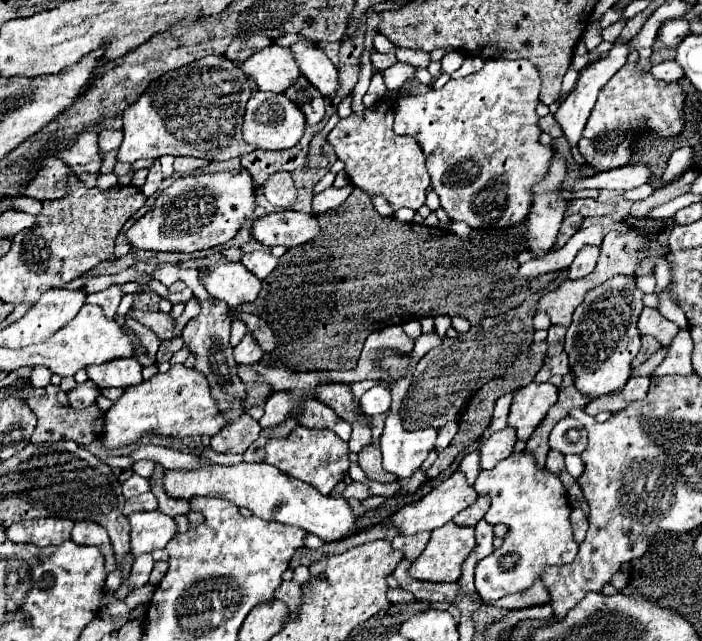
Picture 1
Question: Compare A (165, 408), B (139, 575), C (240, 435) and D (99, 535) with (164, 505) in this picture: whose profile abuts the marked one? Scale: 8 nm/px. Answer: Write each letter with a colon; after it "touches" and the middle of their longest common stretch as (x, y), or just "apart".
A: apart
B: apart
C: apart
D: apart

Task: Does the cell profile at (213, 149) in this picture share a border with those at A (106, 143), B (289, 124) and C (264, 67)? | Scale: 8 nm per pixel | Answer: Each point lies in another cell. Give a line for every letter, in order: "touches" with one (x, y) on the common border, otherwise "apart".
A: touches (121, 140)
B: touches (241, 124)
C: touches (245, 74)

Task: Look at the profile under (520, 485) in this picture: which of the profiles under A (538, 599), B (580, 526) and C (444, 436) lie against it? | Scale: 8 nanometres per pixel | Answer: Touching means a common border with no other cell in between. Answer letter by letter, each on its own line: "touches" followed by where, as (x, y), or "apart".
A: touches (516, 591)
B: touches (571, 527)
C: apart

